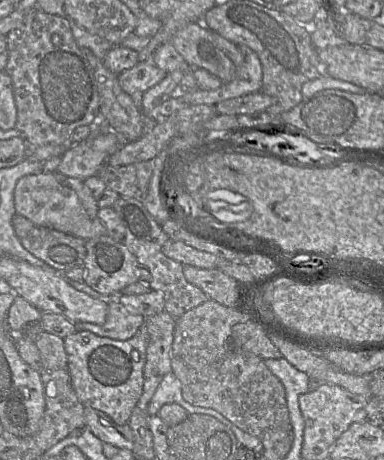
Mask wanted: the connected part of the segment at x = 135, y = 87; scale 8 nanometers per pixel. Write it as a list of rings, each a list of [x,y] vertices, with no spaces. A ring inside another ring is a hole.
[[[151,55],[146,62],[139,62],[136,66],[118,75],[121,88],[131,96],[142,96],[148,89],[162,81],[167,73],[158,68]]]

